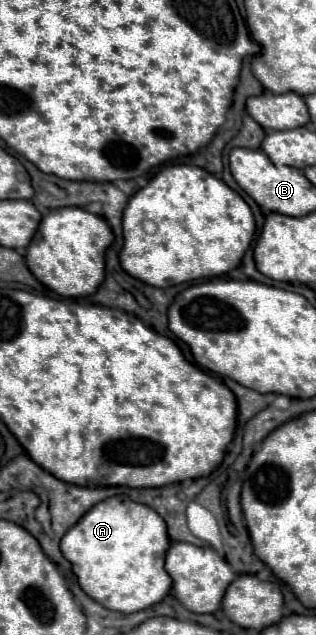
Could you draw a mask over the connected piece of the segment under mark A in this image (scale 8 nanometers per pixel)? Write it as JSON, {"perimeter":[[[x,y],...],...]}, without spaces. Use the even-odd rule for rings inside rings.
{"perimeter":[[[114,495],[94,505],[60,539],[60,551],[70,561],[82,591],[118,613],[136,613],[162,601],[172,579],[164,571],[164,555],[170,547],[164,519],[150,509],[130,501],[126,495]]]}

